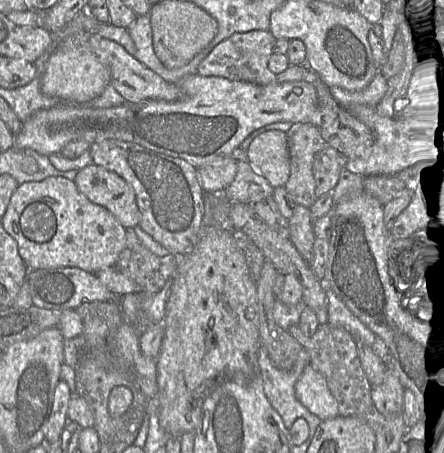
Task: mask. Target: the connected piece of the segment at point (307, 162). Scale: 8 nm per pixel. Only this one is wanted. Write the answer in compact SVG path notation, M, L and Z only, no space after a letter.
M293 123L286 132L290 156L290 175L284 185L297 205L310 208L316 201L312 164L326 142L318 127L309 123Z

